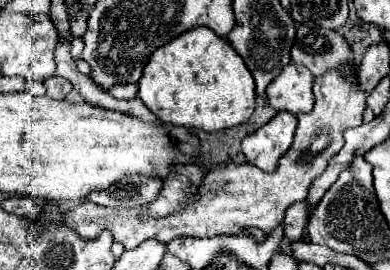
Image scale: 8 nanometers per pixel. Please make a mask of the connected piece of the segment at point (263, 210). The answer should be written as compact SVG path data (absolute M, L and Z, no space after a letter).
M346 66L342 72L328 72L326 76L314 78L314 96L316 104L312 112L298 114L294 144L280 158L276 172L266 174L252 164L222 162L204 174L194 204L186 206L182 212L174 212L166 218L150 218L144 212L102 208L86 200L66 214L68 226L84 240L92 240L104 228L108 228L114 240L124 244L126 250L140 246L144 240L158 240L166 244L178 236L248 236L250 228L258 228L270 236L272 230L282 222L286 208L306 200L306 188L310 186L310 180L322 174L330 158L340 152L344 144L344 132L362 124L366 94L356 88L356 70L350 66Z

